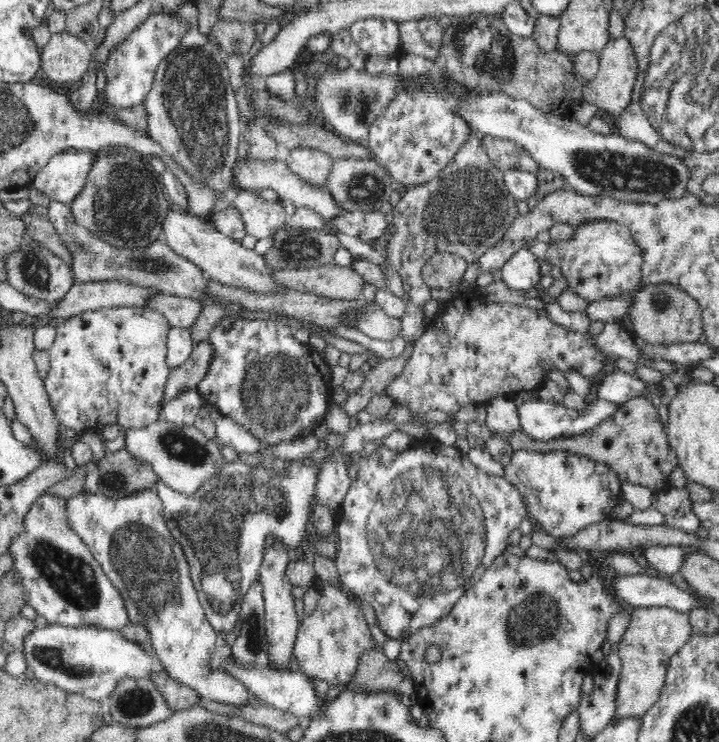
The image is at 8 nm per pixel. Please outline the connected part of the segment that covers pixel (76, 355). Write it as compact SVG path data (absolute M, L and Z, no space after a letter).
M108 307L100 310L86 310L82 314L71 315L70 318L60 319L55 322L56 338L49 350L50 356L50 372L43 381L46 386L46 391L49 395L51 408L54 409L59 425L73 429L77 432L85 432L96 426L104 427L108 424L118 424L120 427L128 429L138 429L147 425L156 423L161 420L161 411L163 410L163 402L168 400L165 395L166 384L170 375L170 368L167 364L168 345L168 330L171 326L166 320L166 317L160 311L152 310L150 307Z

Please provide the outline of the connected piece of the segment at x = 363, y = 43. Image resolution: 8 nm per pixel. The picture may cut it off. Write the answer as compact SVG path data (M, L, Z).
M371 17L355 21L347 30L365 55L399 58L401 41L396 21Z

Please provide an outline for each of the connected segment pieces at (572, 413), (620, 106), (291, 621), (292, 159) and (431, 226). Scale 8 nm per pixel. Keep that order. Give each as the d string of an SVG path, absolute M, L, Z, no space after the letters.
M534 397L518 406L517 411L522 424L522 431L540 443L561 437L578 436L588 430L592 430L603 421L610 419L615 414L615 411L619 410L619 406L620 404L618 403L598 399L595 402L590 402L590 404L585 404L582 410L576 410L566 407L564 404L558 405Z
M625 36L611 39L599 56L598 74L588 82L584 82L581 99L604 108L606 112L620 115L630 104L636 74L638 74L638 65L630 41Z
M274 543L263 551L262 566L259 568L258 581L262 583L262 596L265 604L265 632L268 637L269 662L273 668L284 668L291 670L295 668L294 644L298 635L298 614L294 607L292 588L288 577L286 576L286 567L288 564L288 553L282 543Z
M300 147L290 149L286 165L298 178L308 184L324 186L333 166L333 159L326 152L314 148Z
M473 133L451 162L431 181L410 187L393 207L390 236L386 241L386 264L390 264L402 282L412 287L407 292L406 312L401 318L405 342L415 342L422 336L423 304L432 300L431 287L423 282L422 267L437 251L460 255L468 264L486 254L502 240L502 234L519 213L513 196L508 192L500 171L486 155L481 136Z

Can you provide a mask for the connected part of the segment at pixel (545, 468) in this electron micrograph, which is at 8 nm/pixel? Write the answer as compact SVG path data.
M527 451L513 452L510 465L505 466L504 477L510 481L520 493L526 506L528 518L537 529L542 529L554 538L568 538L580 532L590 524L602 522L610 518L614 508L624 501L619 476L604 462L597 462L566 451Z

